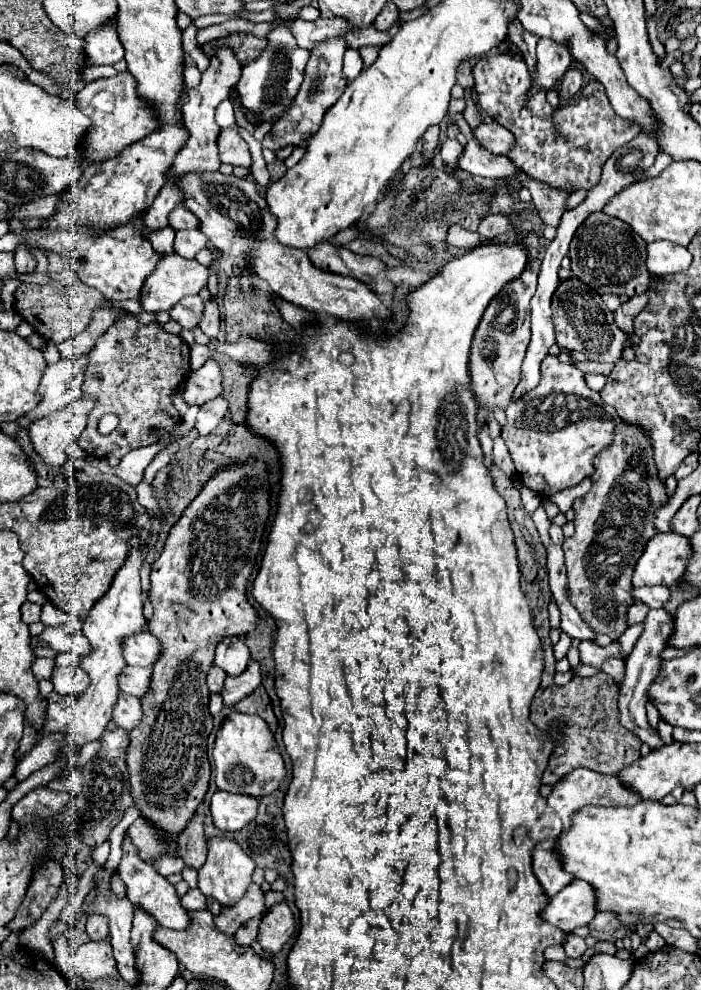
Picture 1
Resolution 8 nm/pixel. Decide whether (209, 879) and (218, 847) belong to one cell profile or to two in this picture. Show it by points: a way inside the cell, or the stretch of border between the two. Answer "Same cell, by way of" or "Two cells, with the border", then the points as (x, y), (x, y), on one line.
Same cell, by way of (207, 878)

